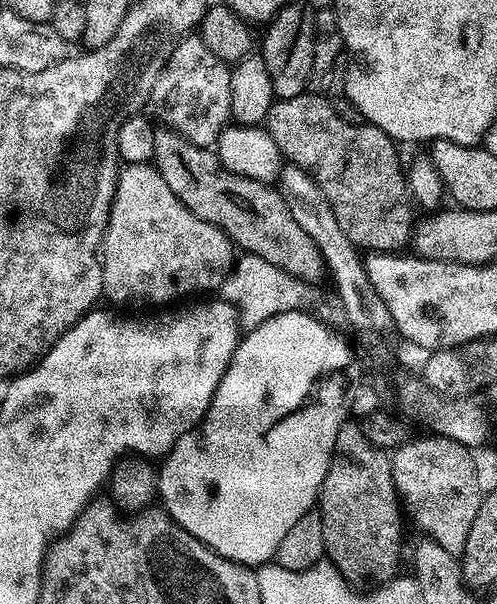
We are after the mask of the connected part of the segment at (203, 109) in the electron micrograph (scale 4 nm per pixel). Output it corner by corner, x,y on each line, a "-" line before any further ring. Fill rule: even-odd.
201,37
182,39
172,56
168,56
166,67
160,72
154,90
150,93
152,110
154,106
155,112
158,113
157,121
192,144
213,147
231,121
230,72
231,67
227,63
208,52

